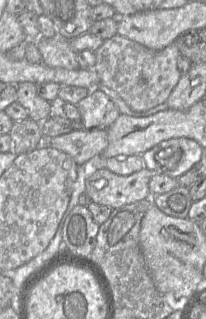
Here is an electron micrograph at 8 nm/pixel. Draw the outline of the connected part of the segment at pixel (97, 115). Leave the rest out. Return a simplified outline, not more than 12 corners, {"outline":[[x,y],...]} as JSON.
{"outline":[[96,89],[77,105],[86,130],[107,130],[121,114]]}

